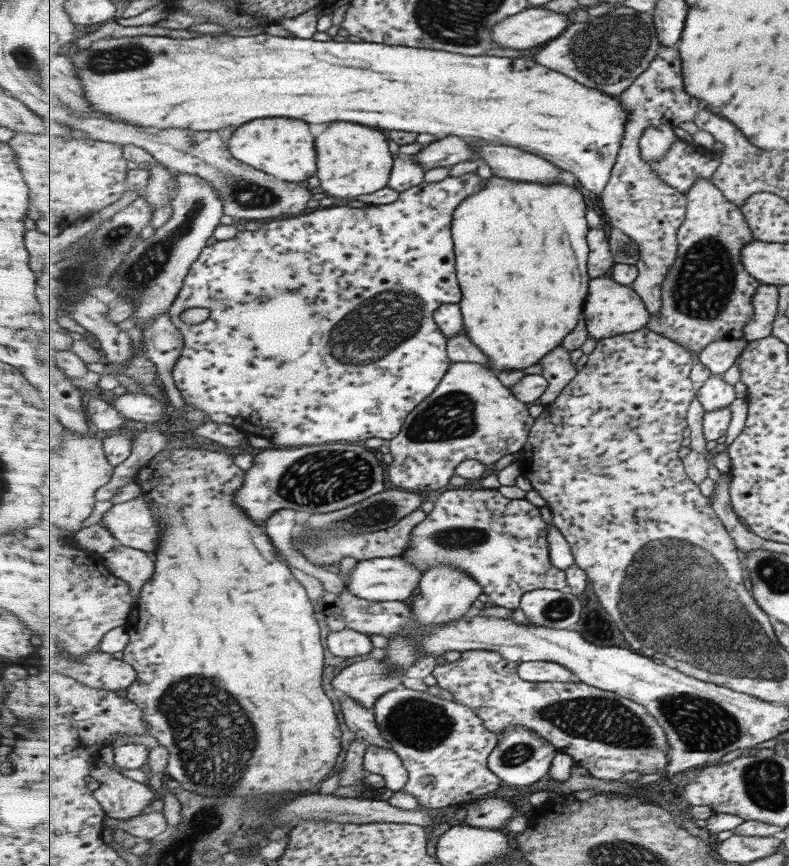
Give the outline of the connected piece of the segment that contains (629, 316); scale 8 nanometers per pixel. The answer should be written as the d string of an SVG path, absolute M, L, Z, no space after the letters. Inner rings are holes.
M597 277L591 280L591 296L587 298L586 326L590 336L606 339L612 336L642 331L648 327L652 315L642 296L630 285L619 284L610 278Z

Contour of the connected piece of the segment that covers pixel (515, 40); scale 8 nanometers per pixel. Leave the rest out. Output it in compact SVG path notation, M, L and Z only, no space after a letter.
M531 6L499 22L491 37L501 48L529 49L557 38L574 21L574 12L563 13Z

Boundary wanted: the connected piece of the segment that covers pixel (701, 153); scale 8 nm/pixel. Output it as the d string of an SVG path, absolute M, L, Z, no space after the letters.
M679 139L675 146L669 149L667 155L663 155L663 159L651 159L649 162L653 170L659 174L661 180L665 180L669 186L675 188L681 193L689 193L693 184L697 182L699 178L707 178L707 180L712 180L715 172L719 166L721 166L721 157L715 153L715 151L707 150L707 148L702 148L697 146L697 144L683 141Z

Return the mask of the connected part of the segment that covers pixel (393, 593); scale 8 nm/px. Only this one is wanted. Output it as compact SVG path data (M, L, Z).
M405 557L380 558L357 561L355 568L349 572L346 589L351 593L370 601L409 601L415 588L419 588L423 571L417 569Z

